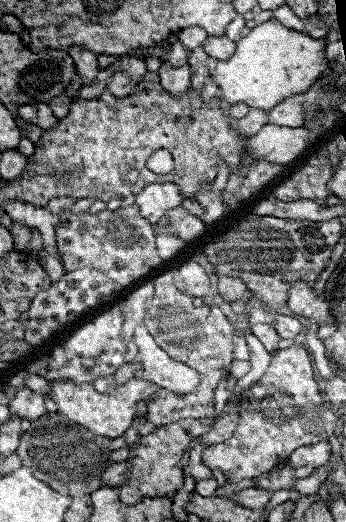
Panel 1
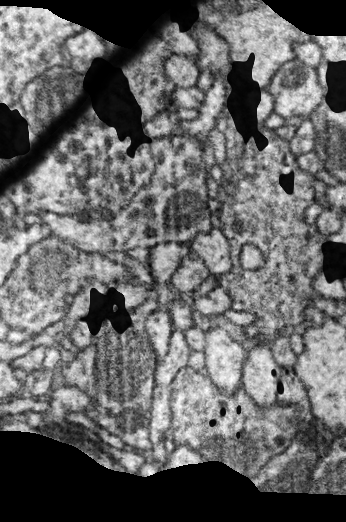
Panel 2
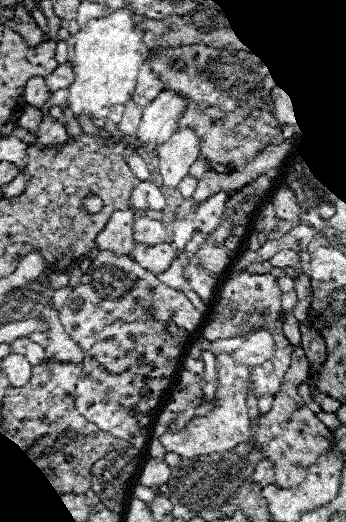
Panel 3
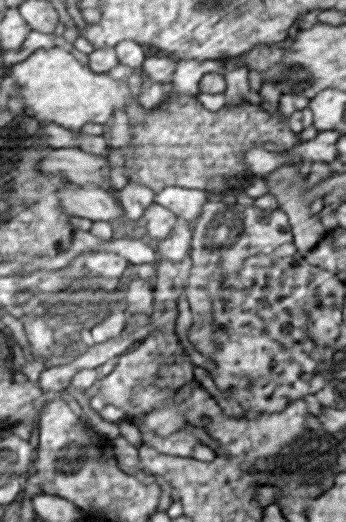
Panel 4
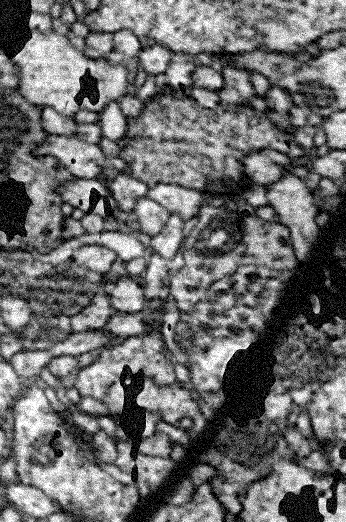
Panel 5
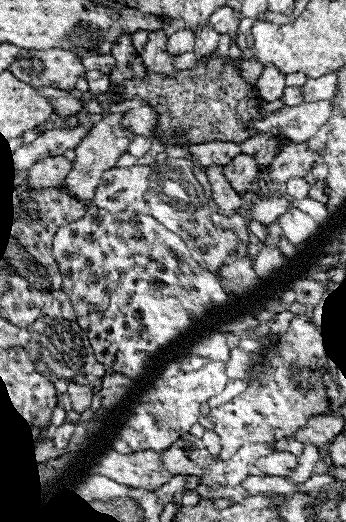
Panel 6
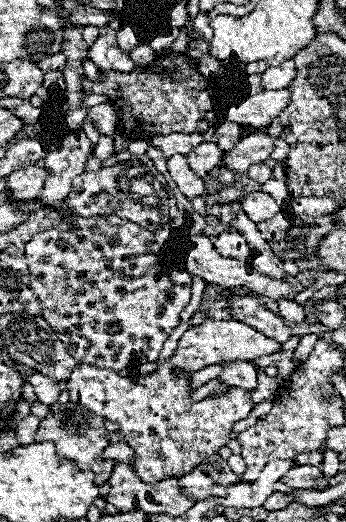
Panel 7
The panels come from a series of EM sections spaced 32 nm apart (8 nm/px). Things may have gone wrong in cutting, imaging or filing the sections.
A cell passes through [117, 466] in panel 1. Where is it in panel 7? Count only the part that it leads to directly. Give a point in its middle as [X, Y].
[118, 451]

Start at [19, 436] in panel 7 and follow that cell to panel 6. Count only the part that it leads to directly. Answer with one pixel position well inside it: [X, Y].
[62, 436]

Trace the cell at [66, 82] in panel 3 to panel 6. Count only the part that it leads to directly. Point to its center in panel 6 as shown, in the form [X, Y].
[284, 4]

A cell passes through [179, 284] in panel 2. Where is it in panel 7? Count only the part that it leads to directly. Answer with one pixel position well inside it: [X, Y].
[206, 157]

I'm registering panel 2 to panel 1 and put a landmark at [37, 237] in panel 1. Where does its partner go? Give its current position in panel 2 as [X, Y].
[187, 114]

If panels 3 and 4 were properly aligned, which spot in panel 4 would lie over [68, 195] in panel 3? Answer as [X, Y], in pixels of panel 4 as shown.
[186, 145]

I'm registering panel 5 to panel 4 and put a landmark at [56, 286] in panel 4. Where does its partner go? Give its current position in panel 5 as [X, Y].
[39, 271]

